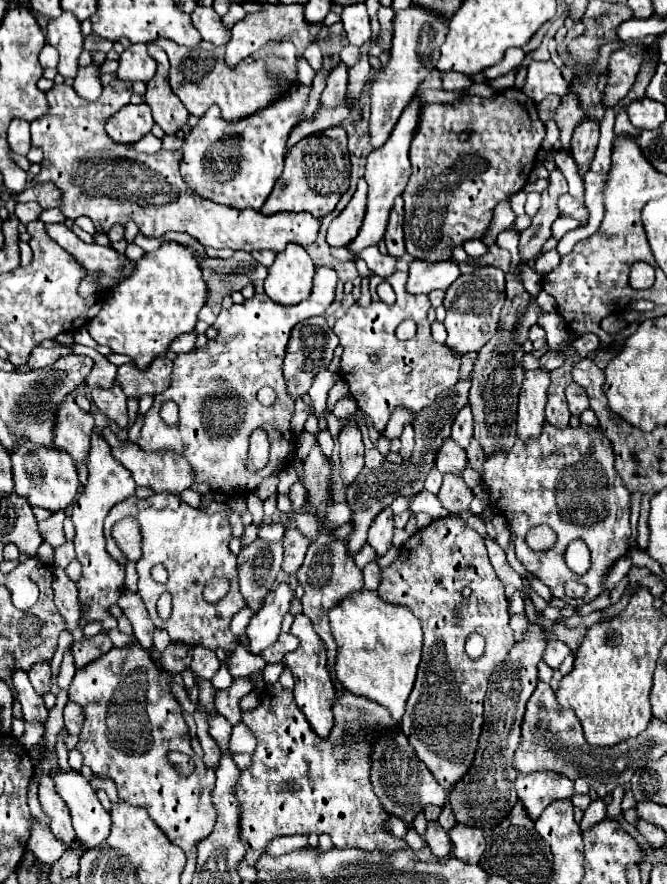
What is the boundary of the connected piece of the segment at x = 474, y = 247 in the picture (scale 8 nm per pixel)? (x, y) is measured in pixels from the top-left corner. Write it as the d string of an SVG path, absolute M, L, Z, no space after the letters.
M469 240L467 244L463 244L463 248L465 248L465 252L467 252L469 256L473 256L473 258L481 258L481 256L485 256L485 254L489 252L489 246L483 244L481 240Z

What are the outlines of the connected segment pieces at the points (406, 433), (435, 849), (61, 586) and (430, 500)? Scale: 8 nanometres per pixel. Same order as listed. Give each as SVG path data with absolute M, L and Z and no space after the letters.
M407 424L405 430L403 430L403 434L401 434L401 450L399 450L399 456L401 456L403 460L407 460L407 458L411 456L411 450L413 450L413 444L415 444L413 436L415 436L413 426Z
M431 822L427 826L427 832L425 832L425 842L429 844L431 852L439 858L445 858L449 852L451 852L451 840L447 836L447 832L439 826L439 822Z
M55 570L55 580L53 580L53 590L55 590L55 606L59 608L61 616L67 622L67 630L75 630L79 626L81 610L79 610L79 592L75 582L69 580L65 570Z
M423 490L423 492L419 492L419 494L415 494L415 496L409 498L409 510L411 510L413 514L427 512L427 514L429 514L431 518L435 518L435 520L449 514L449 512L441 506L439 498L433 496L433 494L427 492L427 490Z

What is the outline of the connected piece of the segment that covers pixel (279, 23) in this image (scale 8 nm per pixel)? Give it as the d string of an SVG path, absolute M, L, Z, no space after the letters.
M263 4L263 10L257 14L247 14L243 20L239 20L233 28L233 38L227 44L227 54L225 54L225 64L229 68L235 68L241 60L249 58L253 52L263 48L267 42L279 42L279 40L289 40L297 46L299 54L305 52L305 48L315 42L317 34L321 32L321 24L313 26L305 22L303 18L303 4Z

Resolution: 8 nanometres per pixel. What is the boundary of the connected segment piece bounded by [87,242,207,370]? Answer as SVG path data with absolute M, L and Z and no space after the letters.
M167 242L159 250L145 254L141 262L137 262L131 280L127 278L115 288L111 288L111 292L107 292L105 304L95 316L95 322L99 324L87 324L87 332L97 344L109 346L115 354L129 356L139 370L147 370L149 364L157 356L163 356L169 350L169 344L177 336L185 332L193 332L197 324L197 314L205 304L205 290L207 286L205 286L205 280L199 270L199 262L195 260L193 252L177 242Z

